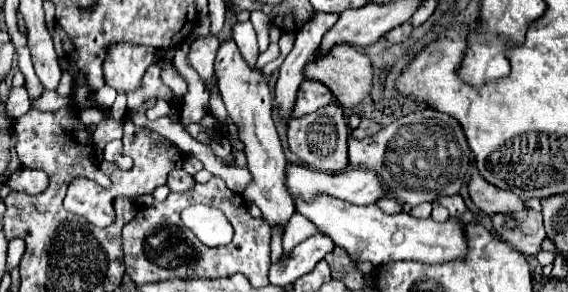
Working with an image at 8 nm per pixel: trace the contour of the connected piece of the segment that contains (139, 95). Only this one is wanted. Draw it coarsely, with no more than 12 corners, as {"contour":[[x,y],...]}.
{"contour":[[152,63],[144,85],[128,95],[128,109],[142,107],[148,99],[170,101],[176,109],[182,99],[162,81],[162,63]]}

